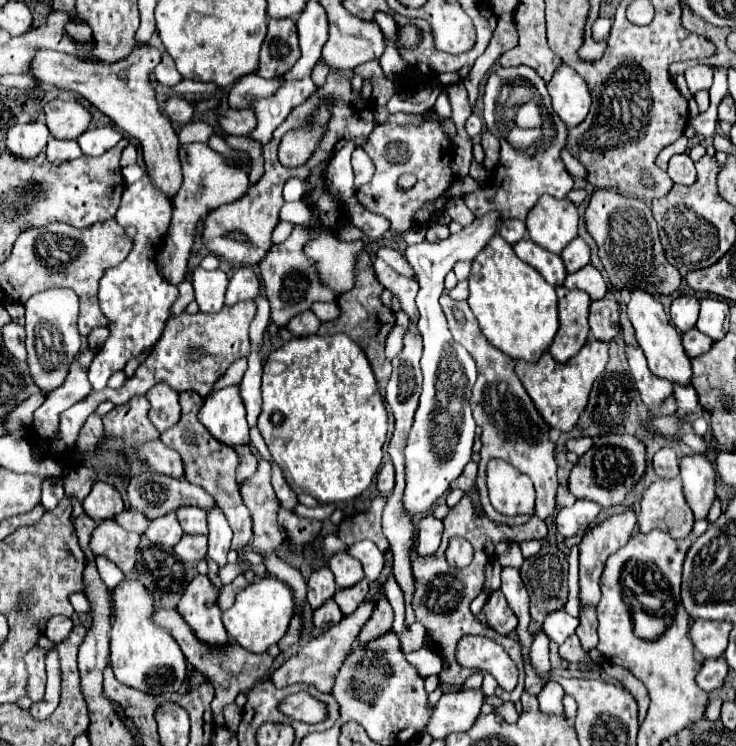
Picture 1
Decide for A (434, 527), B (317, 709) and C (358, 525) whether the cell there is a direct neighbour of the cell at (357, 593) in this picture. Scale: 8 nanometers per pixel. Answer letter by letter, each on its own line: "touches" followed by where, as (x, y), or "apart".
A: apart
B: apart
C: apart

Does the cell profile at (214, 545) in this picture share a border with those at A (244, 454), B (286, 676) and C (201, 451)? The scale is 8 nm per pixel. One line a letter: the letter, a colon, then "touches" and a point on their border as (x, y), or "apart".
A: apart
B: apart
C: touches (228, 524)

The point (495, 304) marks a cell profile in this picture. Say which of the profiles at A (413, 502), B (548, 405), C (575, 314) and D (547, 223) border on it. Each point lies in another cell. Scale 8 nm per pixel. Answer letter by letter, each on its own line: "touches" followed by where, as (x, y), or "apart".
A: touches (483, 247)
B: touches (530, 361)
C: touches (558, 318)
D: apart

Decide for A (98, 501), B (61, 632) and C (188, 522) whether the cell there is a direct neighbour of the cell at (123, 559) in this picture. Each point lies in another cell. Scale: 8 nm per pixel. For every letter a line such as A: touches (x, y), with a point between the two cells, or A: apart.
A: touches (106, 519)
B: apart
C: apart

